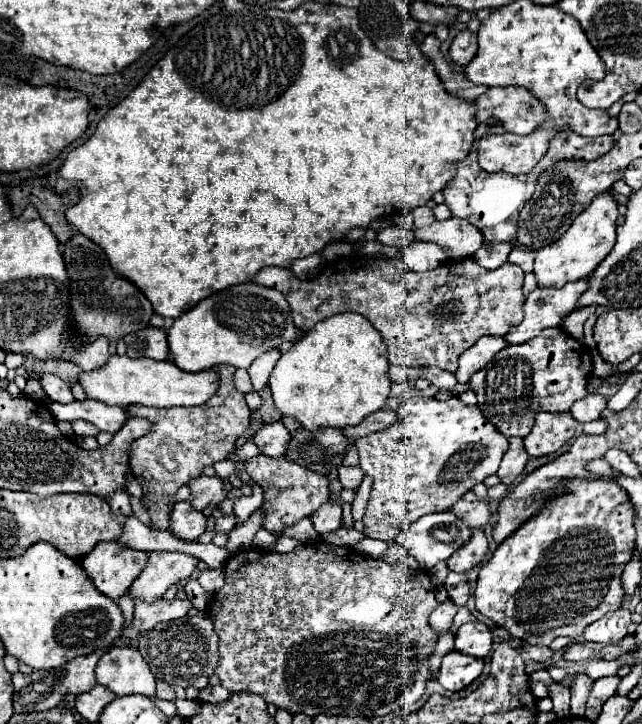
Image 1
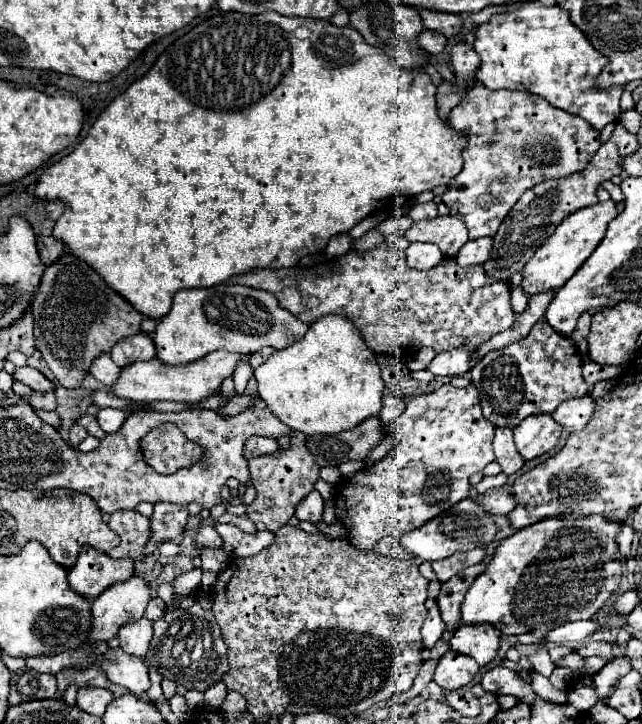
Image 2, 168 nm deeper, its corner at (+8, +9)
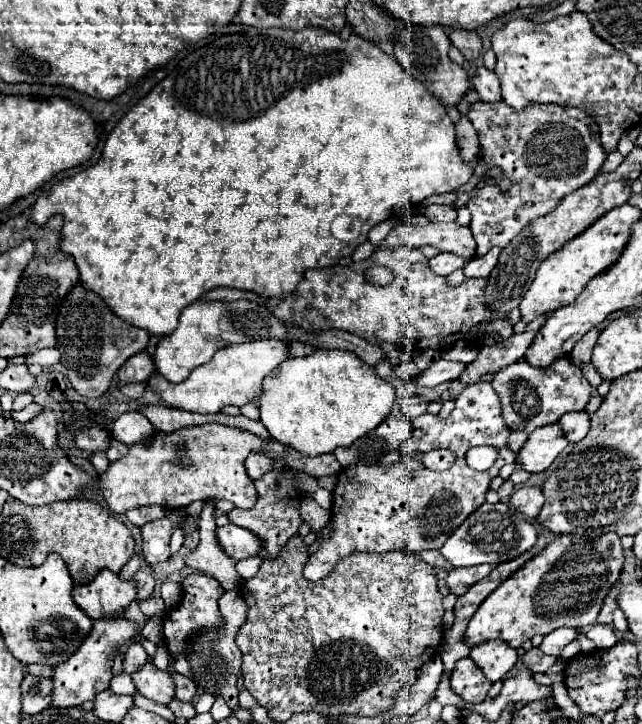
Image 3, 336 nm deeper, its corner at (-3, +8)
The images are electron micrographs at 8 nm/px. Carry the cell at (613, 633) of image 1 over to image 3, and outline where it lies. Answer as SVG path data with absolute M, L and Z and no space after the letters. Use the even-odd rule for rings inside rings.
M567 627L555 629L555 631L551 631L549 635L545 635L545 639L543 639L543 643L541 643L539 649L541 649L545 655L559 657L559 653L565 649L565 645L569 645L571 641L575 641L577 635L579 635L579 629L567 629Z

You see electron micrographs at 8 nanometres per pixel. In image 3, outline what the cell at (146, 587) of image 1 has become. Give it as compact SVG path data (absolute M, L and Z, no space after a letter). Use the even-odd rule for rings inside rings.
M121 613L119 617L95 619L91 635L79 647L79 651L73 653L65 663L55 667L55 675L53 675L55 687L53 687L53 703L51 705L55 705L55 707L79 707L83 701L93 699L103 689L109 689L109 681L113 677L111 667L113 667L113 659L117 655L117 649L125 641L135 637L137 633L139 633L139 623L127 619L125 613Z

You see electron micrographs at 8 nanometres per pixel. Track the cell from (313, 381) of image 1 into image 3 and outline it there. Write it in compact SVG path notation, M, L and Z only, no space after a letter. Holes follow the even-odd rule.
M315 349L311 355L283 361L283 365L279 365L279 369L275 369L275 373L263 381L263 393L259 399L261 423L267 427L271 437L311 457L329 453L335 447L349 447L355 439L375 429L391 413L393 403L393 385L381 379L373 365L359 361L357 355L345 349Z

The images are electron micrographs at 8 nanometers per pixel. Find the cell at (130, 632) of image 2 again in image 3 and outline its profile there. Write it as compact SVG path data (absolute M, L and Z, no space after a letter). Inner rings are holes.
M133 643L133 645L129 647L129 651L127 651L127 655L125 655L125 661L123 661L125 673L131 675L133 671L141 669L147 661L149 661L149 655L147 655L145 649L141 647L141 643Z

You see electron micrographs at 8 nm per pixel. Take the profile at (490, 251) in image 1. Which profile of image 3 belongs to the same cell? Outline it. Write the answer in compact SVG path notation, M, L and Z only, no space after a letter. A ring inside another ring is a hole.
M495 247L495 249L491 249L489 253L485 253L483 257L471 259L471 261L463 267L465 277L489 277L489 273L493 271L493 267L495 267L495 263L497 263L499 253L501 253L501 249Z

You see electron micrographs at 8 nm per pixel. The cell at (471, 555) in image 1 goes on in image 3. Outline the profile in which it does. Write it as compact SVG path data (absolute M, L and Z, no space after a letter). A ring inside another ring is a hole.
M475 565L475 567L455 567L447 573L447 587L451 589L451 593L455 595L463 595L469 585L473 585L475 581L483 579L489 575L493 567L491 565Z

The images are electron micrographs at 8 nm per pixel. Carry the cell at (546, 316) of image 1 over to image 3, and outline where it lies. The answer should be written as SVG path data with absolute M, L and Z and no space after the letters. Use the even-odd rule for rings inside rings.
M539 315L535 321L531 321L527 325L527 329L519 335L513 335L511 339L507 339L505 343L497 343L497 345L487 345L479 349L479 355L473 363L467 365L467 369L459 375L459 381L463 385L475 383L479 377L487 375L487 373L497 373L499 369L523 359L525 351L529 349L529 345L533 343L533 339L537 337L539 329L543 327L547 315Z

